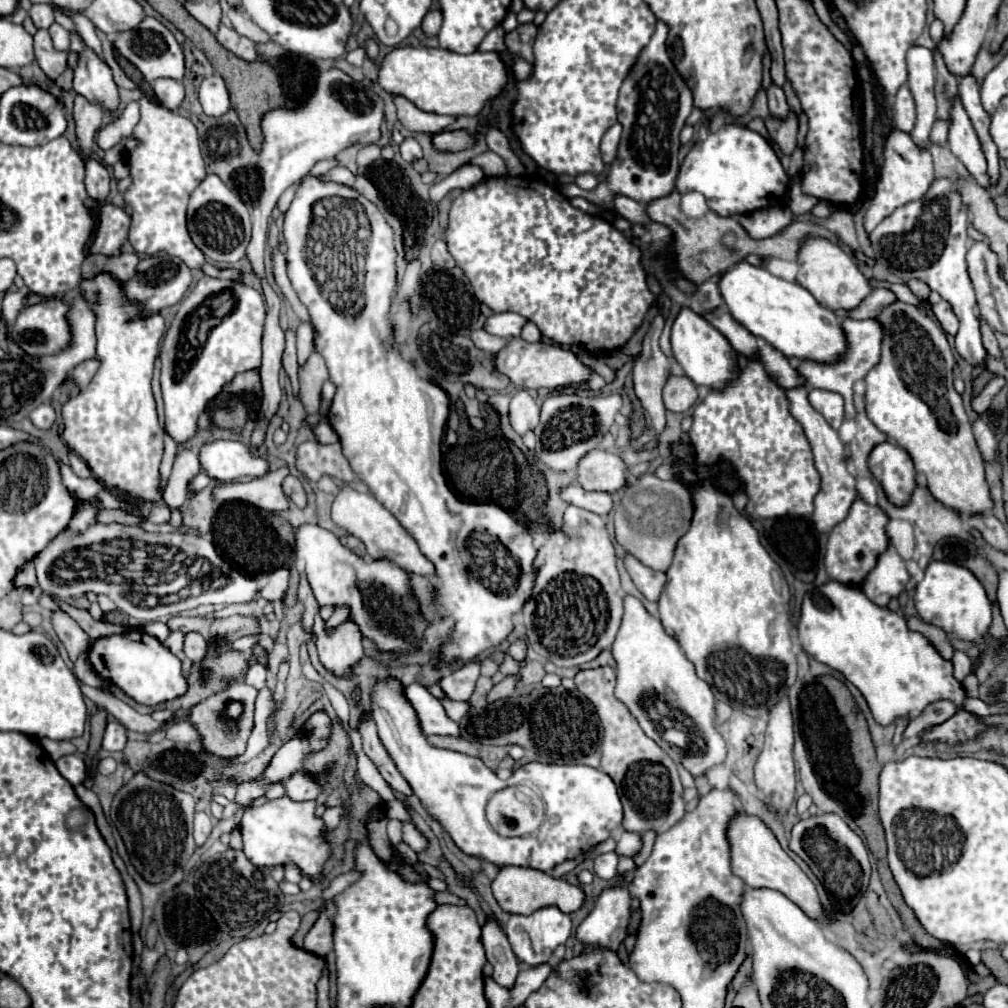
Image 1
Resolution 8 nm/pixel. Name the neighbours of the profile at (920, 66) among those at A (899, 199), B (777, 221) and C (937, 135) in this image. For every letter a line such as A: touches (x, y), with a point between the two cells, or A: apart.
A: touches (916, 144)
B: apart
C: touches (930, 132)

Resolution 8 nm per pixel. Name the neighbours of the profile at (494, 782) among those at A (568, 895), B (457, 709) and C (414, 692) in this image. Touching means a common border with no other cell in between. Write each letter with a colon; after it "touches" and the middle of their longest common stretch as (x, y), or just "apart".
A: touches (524, 866)
B: apart
C: touches (415, 711)

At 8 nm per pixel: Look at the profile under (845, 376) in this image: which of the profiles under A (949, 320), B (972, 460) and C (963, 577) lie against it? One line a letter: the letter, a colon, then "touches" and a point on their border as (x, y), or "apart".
A: apart
B: touches (880, 347)
C: apart

